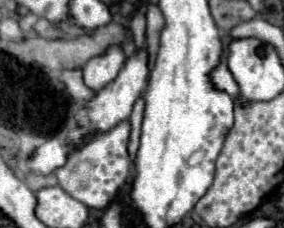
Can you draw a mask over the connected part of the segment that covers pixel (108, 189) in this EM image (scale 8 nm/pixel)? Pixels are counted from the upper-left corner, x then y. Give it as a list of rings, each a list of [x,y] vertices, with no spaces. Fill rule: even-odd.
[[[122,121],[108,133],[92,137],[84,147],[80,147],[76,153],[68,157],[68,163],[60,169],[56,169],[56,177],[60,187],[72,195],[74,199],[82,201],[90,209],[106,209],[126,185],[130,177],[130,159],[128,159],[128,135],[130,135],[130,123]]]

